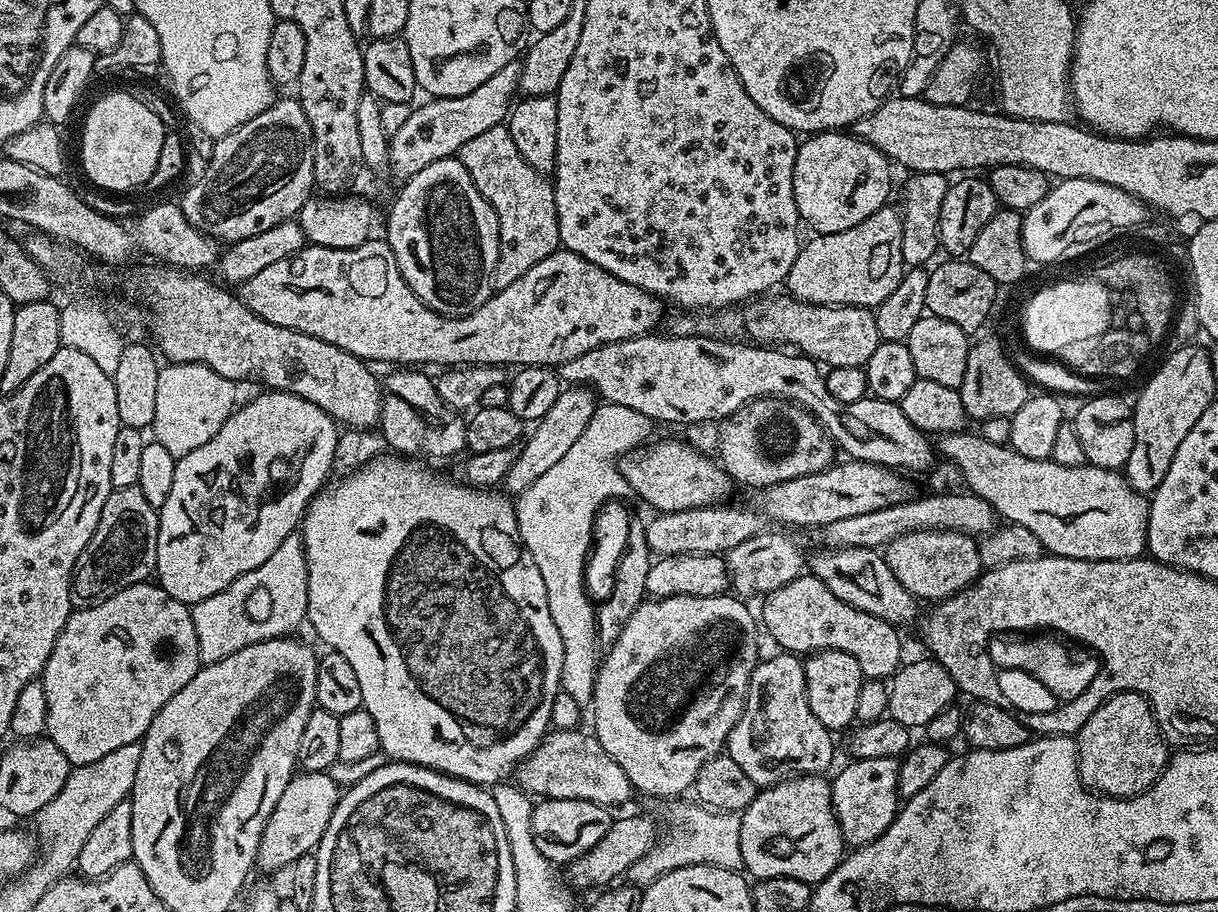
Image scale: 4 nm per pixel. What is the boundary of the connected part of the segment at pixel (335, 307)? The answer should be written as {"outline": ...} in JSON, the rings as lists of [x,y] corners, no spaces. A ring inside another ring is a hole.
{"outline":[[[376,238],[369,239],[365,244],[348,249],[305,246],[298,254],[294,254],[290,258],[282,258],[282,262],[274,262],[271,266],[266,266],[266,270],[254,274],[254,278],[250,278],[244,284],[239,285],[238,295],[245,306],[250,310],[254,310],[254,314],[266,318],[266,322],[274,322],[274,326],[286,326],[290,330],[310,334],[322,342],[330,342],[334,346],[354,354],[358,359],[365,362],[385,360],[386,363],[392,364],[388,366],[428,366],[424,364],[444,364],[440,366],[463,366],[466,364],[495,364],[497,366],[516,364],[515,366],[527,366],[529,364],[543,364],[545,366],[559,366],[565,364],[570,358],[578,358],[603,344],[613,344],[614,342],[629,340],[635,336],[647,336],[655,333],[659,329],[656,327],[659,326],[660,319],[664,316],[664,308],[666,309],[665,301],[661,300],[659,296],[650,294],[638,286],[630,286],[630,282],[622,282],[622,278],[614,278],[614,274],[602,270],[602,266],[594,266],[594,262],[590,262],[578,254],[567,250],[558,250],[554,254],[550,254],[550,258],[542,258],[542,262],[538,262],[538,266],[530,266],[530,270],[526,270],[526,274],[522,274],[522,278],[518,278],[518,282],[510,282],[510,286],[493,291],[492,297],[482,306],[478,306],[478,310],[474,310],[465,316],[443,316],[434,310],[430,310],[430,306],[426,306],[422,302],[422,298],[418,298],[418,294],[414,294],[414,290],[410,290],[406,278],[402,278],[402,270],[398,270],[398,262],[394,258],[392,248],[383,239],[376,240]]]}

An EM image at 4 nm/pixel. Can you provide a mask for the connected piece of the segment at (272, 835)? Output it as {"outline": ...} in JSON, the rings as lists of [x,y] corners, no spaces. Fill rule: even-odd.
{"outline":[[[300,770],[293,775],[286,790],[282,790],[282,798],[278,798],[278,806],[274,806],[266,830],[262,830],[262,842],[256,855],[259,871],[276,872],[287,864],[288,867],[295,865],[298,858],[315,853],[342,795],[341,789],[324,788],[324,779],[323,772]]]}

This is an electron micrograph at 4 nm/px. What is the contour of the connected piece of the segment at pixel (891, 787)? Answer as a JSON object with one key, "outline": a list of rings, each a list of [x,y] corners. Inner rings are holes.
{"outline":[[[895,756],[890,758],[862,758],[861,760],[849,759],[848,765],[837,774],[831,777],[832,785],[832,809],[836,815],[838,826],[842,830],[842,838],[845,845],[852,848],[861,848],[870,842],[874,842],[874,838],[881,836],[890,826],[890,822],[894,822],[898,811],[898,770],[900,769],[900,761]]]}

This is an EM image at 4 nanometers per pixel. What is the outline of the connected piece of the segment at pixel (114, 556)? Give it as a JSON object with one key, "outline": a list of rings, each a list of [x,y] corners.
{"outline":[[[113,488],[112,493],[106,498],[106,506],[102,506],[98,526],[94,530],[90,542],[86,542],[86,550],[82,550],[82,554],[78,554],[78,562],[72,571],[70,598],[73,609],[98,606],[102,602],[106,602],[106,598],[110,598],[130,586],[145,583],[156,570],[159,529],[159,511],[154,506],[150,506],[150,502],[146,502],[140,488]]]}

